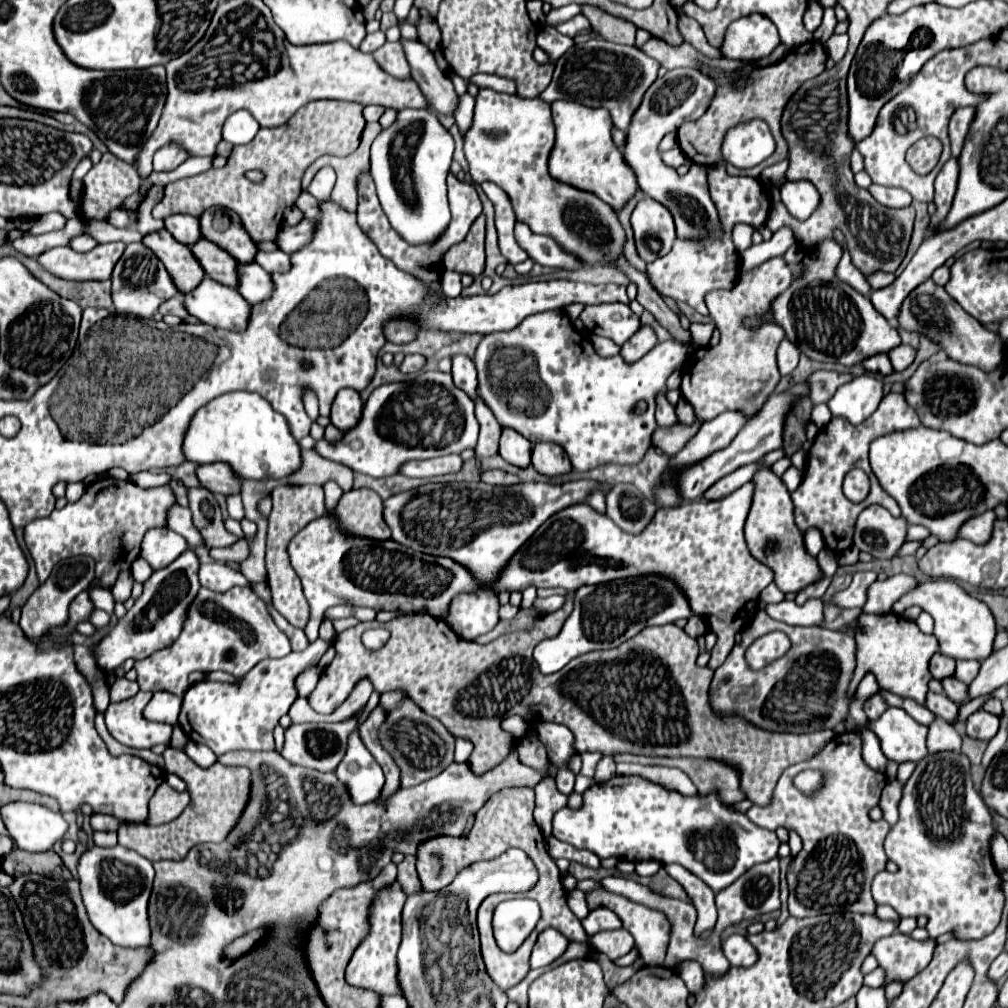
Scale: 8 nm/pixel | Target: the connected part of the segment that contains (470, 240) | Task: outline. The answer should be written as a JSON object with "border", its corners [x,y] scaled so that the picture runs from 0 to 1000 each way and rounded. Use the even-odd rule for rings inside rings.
{"border":[[[479,212],[469,220],[461,238],[445,246],[439,262],[443,268],[455,272],[465,272],[465,274],[479,272],[481,266],[481,214]]]}

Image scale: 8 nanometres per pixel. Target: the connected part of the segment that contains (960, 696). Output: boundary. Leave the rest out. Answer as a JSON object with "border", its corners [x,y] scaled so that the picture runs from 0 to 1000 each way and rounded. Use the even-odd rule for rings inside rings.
{"border":[[[941,671],[939,675],[934,675],[934,679],[936,679],[938,688],[939,688],[945,696],[949,696],[949,698],[957,696],[957,692],[959,692],[959,681],[953,679],[953,675],[949,675],[947,671]]]}

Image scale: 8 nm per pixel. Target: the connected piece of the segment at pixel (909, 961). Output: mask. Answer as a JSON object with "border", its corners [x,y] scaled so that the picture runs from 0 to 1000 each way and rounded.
{"border":[[[894,925],[870,933],[864,946],[870,950],[872,960],[878,962],[876,978],[888,972],[892,972],[894,976],[904,972],[924,954],[926,940],[928,940],[928,933],[924,933],[924,937],[922,933],[910,935]]]}

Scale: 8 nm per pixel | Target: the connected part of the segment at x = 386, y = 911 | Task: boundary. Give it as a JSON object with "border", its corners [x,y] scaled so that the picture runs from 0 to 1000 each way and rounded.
{"border":[[[394,873],[386,877],[384,881],[378,881],[372,887],[368,895],[368,903],[366,903],[366,925],[362,933],[358,933],[358,937],[354,938],[342,964],[342,970],[348,978],[364,980],[376,986],[398,988],[398,980],[394,976],[394,950],[392,948],[394,948],[394,940],[398,935],[398,903],[400,903],[402,891],[404,889],[398,883],[398,877]]]}

